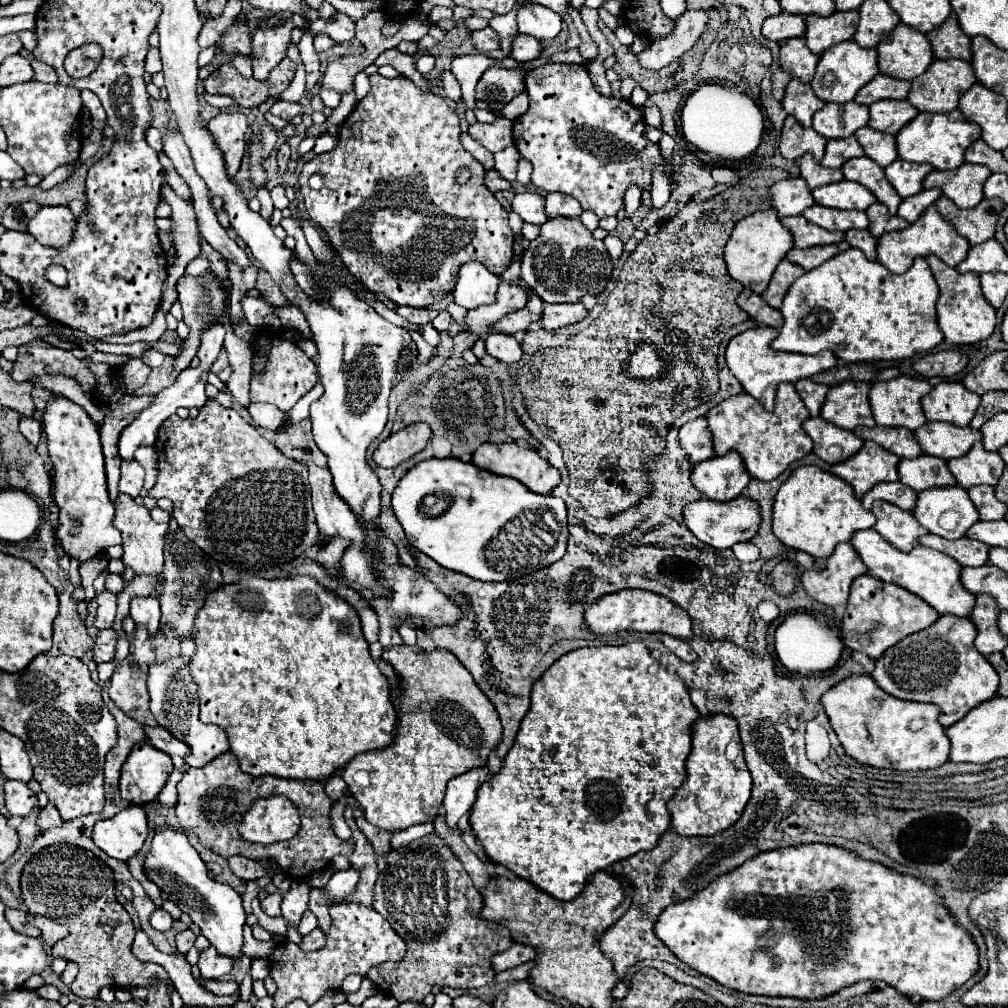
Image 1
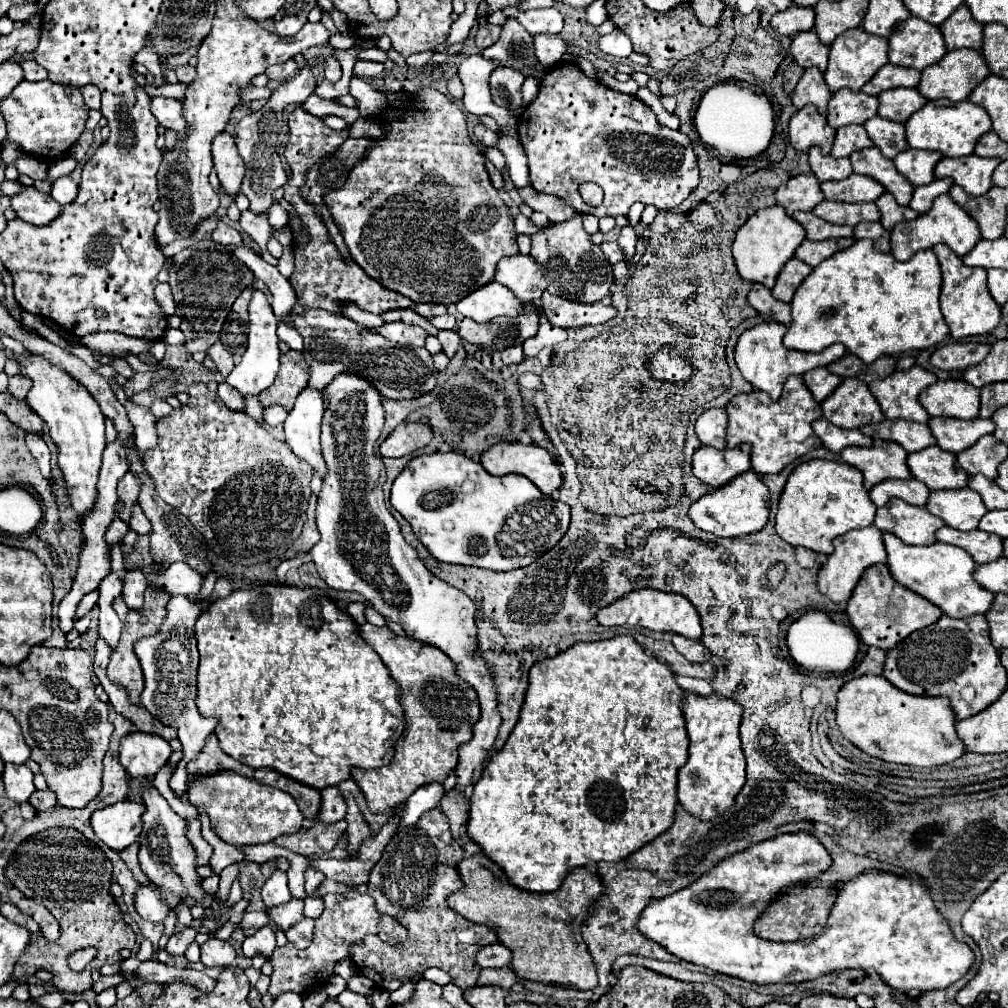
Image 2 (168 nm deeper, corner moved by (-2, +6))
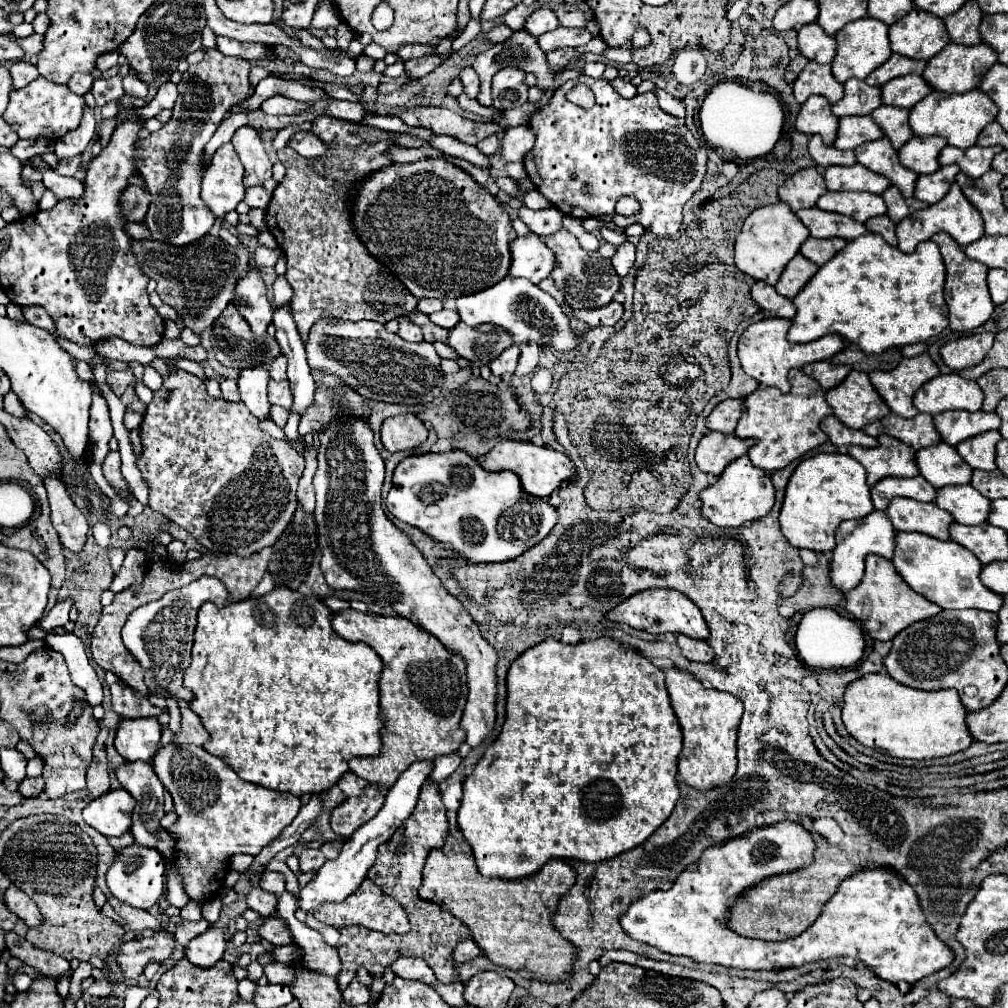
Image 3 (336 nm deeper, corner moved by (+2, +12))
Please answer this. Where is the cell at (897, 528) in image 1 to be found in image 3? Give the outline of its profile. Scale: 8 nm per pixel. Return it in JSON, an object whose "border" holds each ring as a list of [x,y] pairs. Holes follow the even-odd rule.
{"border":[[[897,497],[885,509],[885,515],[891,517],[897,531],[925,533],[941,541],[949,539],[949,525],[953,523],[953,517],[935,503],[921,503],[907,497]]]}

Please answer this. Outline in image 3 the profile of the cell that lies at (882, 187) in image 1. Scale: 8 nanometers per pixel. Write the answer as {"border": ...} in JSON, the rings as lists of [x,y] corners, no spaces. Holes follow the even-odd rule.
{"border":[[[885,137],[879,141],[869,141],[859,145],[855,149],[855,157],[857,163],[887,177],[891,185],[895,185],[901,191],[903,197],[913,197],[917,175],[899,163],[897,151],[891,147],[891,143]]]}

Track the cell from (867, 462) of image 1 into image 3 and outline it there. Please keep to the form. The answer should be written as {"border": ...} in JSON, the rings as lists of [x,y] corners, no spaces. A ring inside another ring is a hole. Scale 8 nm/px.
{"border":[[[879,435],[877,441],[879,441],[879,445],[871,447],[871,449],[859,447],[859,445],[847,447],[847,453],[865,467],[869,485],[875,485],[883,477],[915,477],[915,475],[919,475],[919,469],[915,465],[915,449],[911,449],[909,445],[901,443],[899,439],[895,439],[891,435]]]}

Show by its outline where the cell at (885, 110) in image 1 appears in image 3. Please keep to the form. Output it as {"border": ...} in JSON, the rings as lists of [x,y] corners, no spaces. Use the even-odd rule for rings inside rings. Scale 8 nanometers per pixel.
{"border":[[[905,75],[905,77],[895,77],[881,87],[881,101],[883,105],[911,109],[931,91],[933,89],[923,81],[921,75]]]}

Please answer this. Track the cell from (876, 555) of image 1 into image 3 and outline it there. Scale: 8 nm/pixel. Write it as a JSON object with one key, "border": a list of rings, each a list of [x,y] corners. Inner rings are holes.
{"border":[[[897,533],[893,565],[903,581],[925,599],[937,603],[941,609],[983,609],[999,611],[1003,605],[1001,595],[991,593],[981,581],[981,563],[971,551],[955,541],[939,541],[923,533]]]}

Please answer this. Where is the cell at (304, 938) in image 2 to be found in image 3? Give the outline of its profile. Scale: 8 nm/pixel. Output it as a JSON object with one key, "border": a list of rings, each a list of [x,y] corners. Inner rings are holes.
{"border":[[[269,917],[269,919],[265,919],[263,927],[259,929],[259,935],[261,935],[263,939],[267,939],[269,943],[273,943],[273,945],[287,945],[287,943],[293,941],[287,923],[285,923],[283,919],[279,919],[279,917]]]}

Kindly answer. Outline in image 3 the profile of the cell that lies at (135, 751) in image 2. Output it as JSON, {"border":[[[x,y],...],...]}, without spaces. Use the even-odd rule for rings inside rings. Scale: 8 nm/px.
{"border":[[[123,719],[117,729],[115,749],[127,761],[151,761],[159,751],[161,725],[151,719]]]}

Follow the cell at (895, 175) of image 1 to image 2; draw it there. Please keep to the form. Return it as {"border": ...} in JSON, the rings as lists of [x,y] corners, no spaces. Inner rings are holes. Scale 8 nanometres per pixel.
{"border":[[[905,149],[903,153],[899,153],[893,161],[897,165],[897,171],[907,177],[915,187],[919,185],[927,185],[935,179],[933,169],[937,165],[937,161],[943,155],[939,151],[921,151],[921,149]]]}

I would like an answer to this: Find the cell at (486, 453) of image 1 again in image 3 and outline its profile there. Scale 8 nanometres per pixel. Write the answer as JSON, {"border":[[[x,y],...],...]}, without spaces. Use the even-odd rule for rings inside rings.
{"border":[[[499,441],[487,455],[481,457],[481,467],[487,471],[515,471],[521,479],[523,489],[535,497],[549,497],[555,489],[559,489],[561,481],[569,479],[573,469],[567,455],[553,451],[549,447],[539,447],[529,441]]]}

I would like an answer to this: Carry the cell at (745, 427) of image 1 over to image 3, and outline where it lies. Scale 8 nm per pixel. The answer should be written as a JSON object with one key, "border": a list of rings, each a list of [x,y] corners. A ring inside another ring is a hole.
{"border":[[[801,369],[789,371],[789,383],[791,391],[785,395],[775,387],[759,387],[743,399],[743,411],[735,435],[757,439],[757,443],[749,447],[747,455],[751,463],[763,471],[783,469],[791,461],[799,459],[807,451],[827,441],[827,435],[819,429],[819,421],[831,415],[831,407],[825,401],[825,391],[815,379],[807,377]]]}

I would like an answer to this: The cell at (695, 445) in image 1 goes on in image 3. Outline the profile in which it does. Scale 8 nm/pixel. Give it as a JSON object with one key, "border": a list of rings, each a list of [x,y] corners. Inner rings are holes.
{"border":[[[741,399],[721,401],[707,417],[707,429],[719,433],[733,433],[741,415]]]}

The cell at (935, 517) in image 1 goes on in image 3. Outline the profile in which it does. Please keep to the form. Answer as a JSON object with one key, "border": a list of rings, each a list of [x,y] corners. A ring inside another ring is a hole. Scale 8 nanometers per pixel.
{"border":[[[949,485],[937,489],[935,505],[949,511],[957,523],[981,525],[987,521],[991,501],[971,485]]]}

